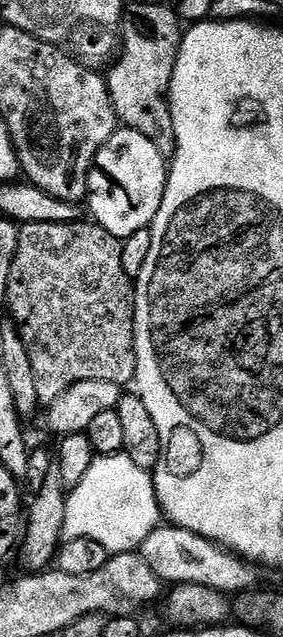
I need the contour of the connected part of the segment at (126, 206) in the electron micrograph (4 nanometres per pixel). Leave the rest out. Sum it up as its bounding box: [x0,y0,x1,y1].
[86,129,169,240]

